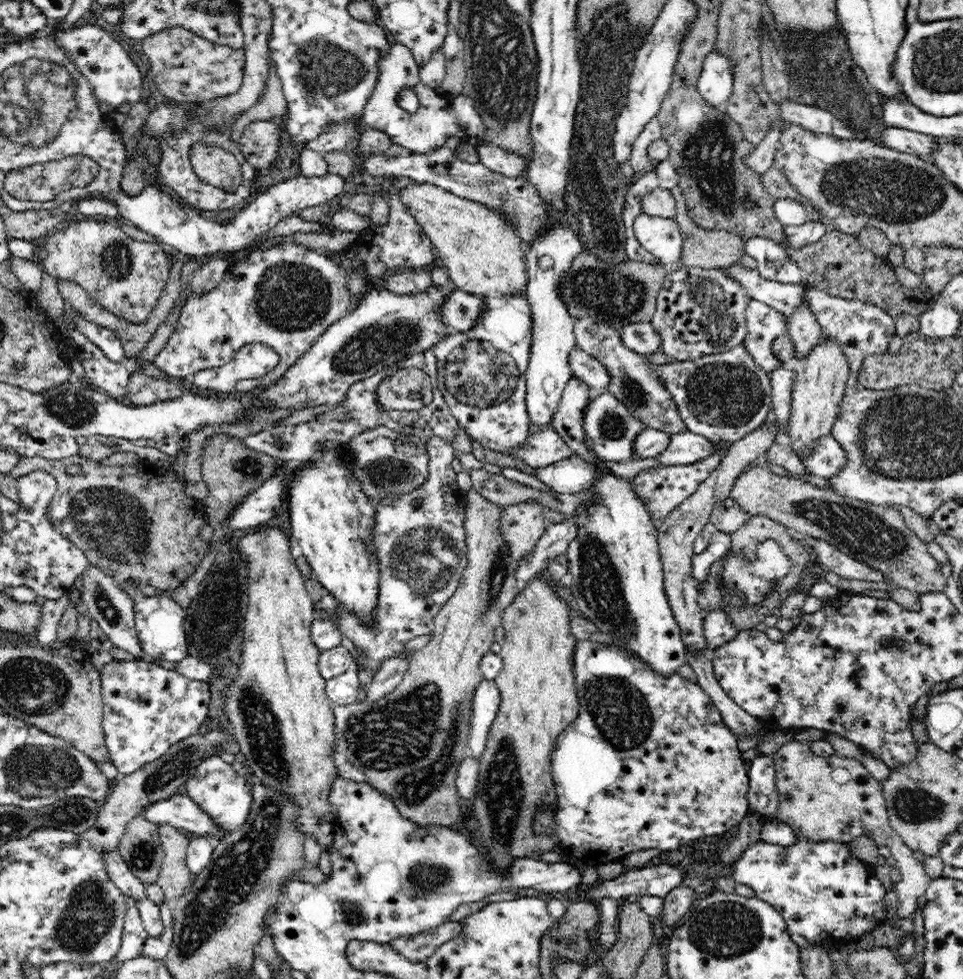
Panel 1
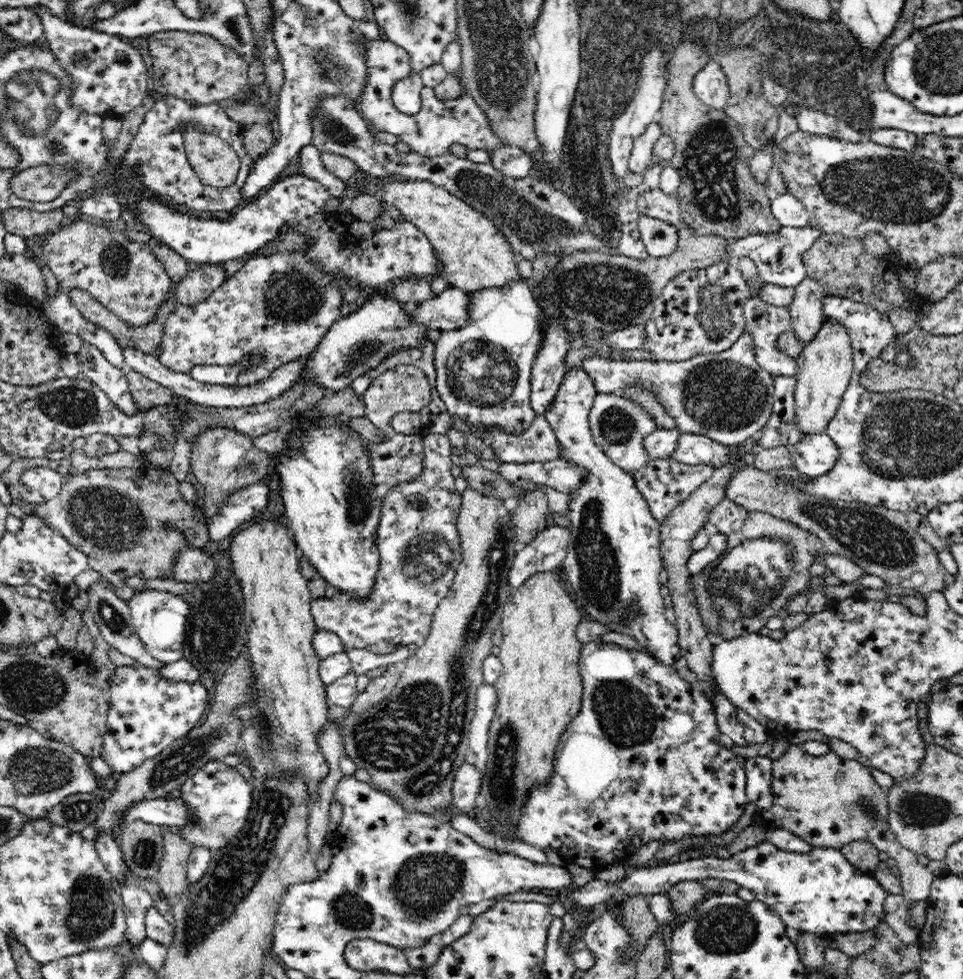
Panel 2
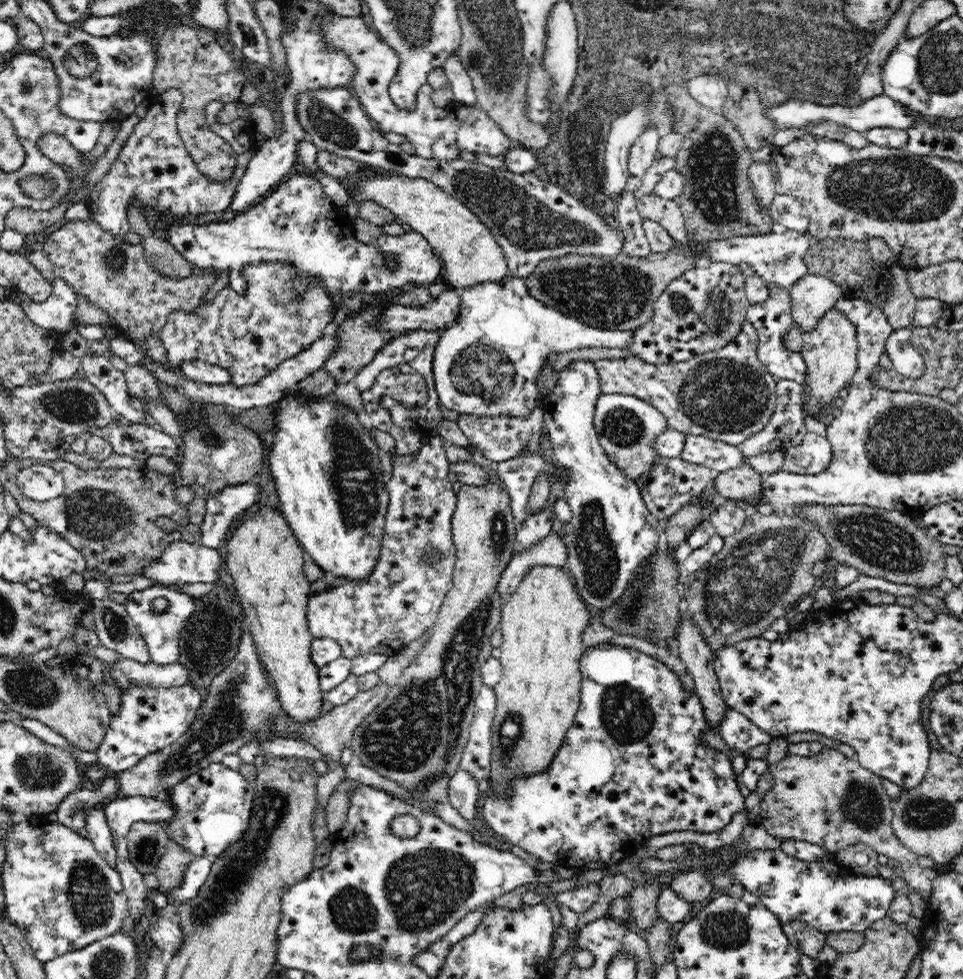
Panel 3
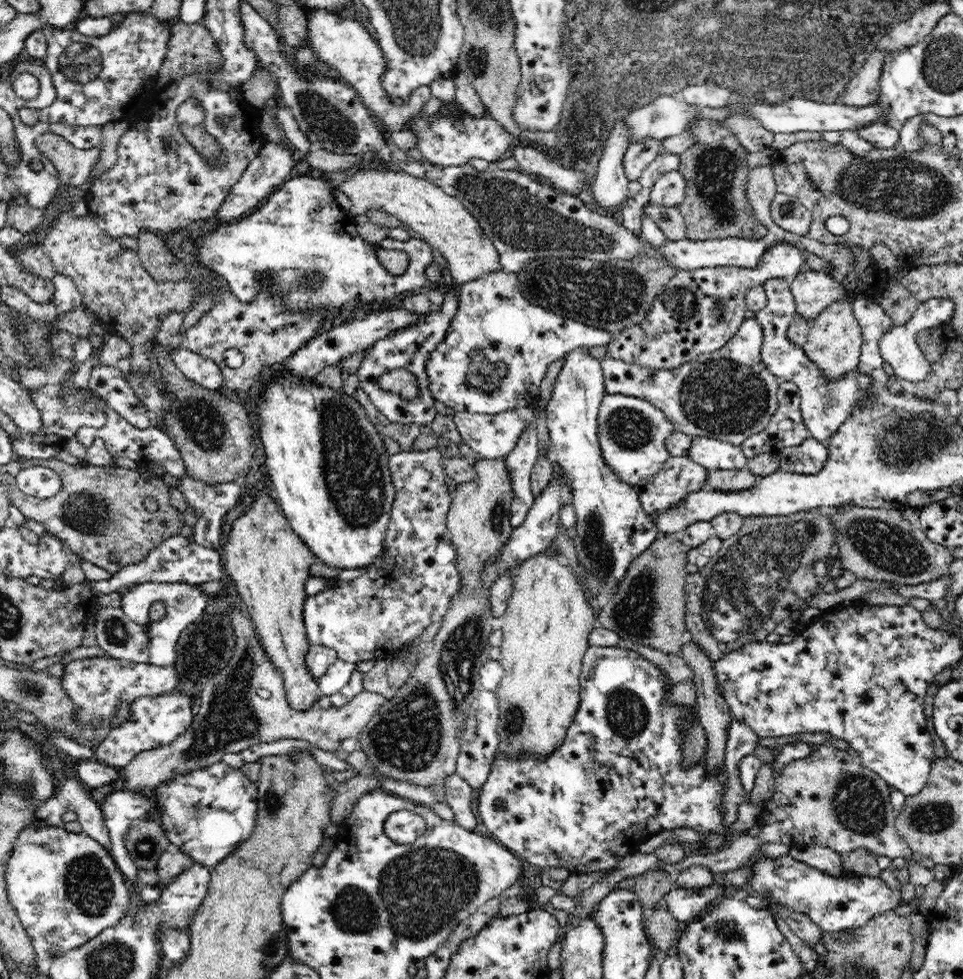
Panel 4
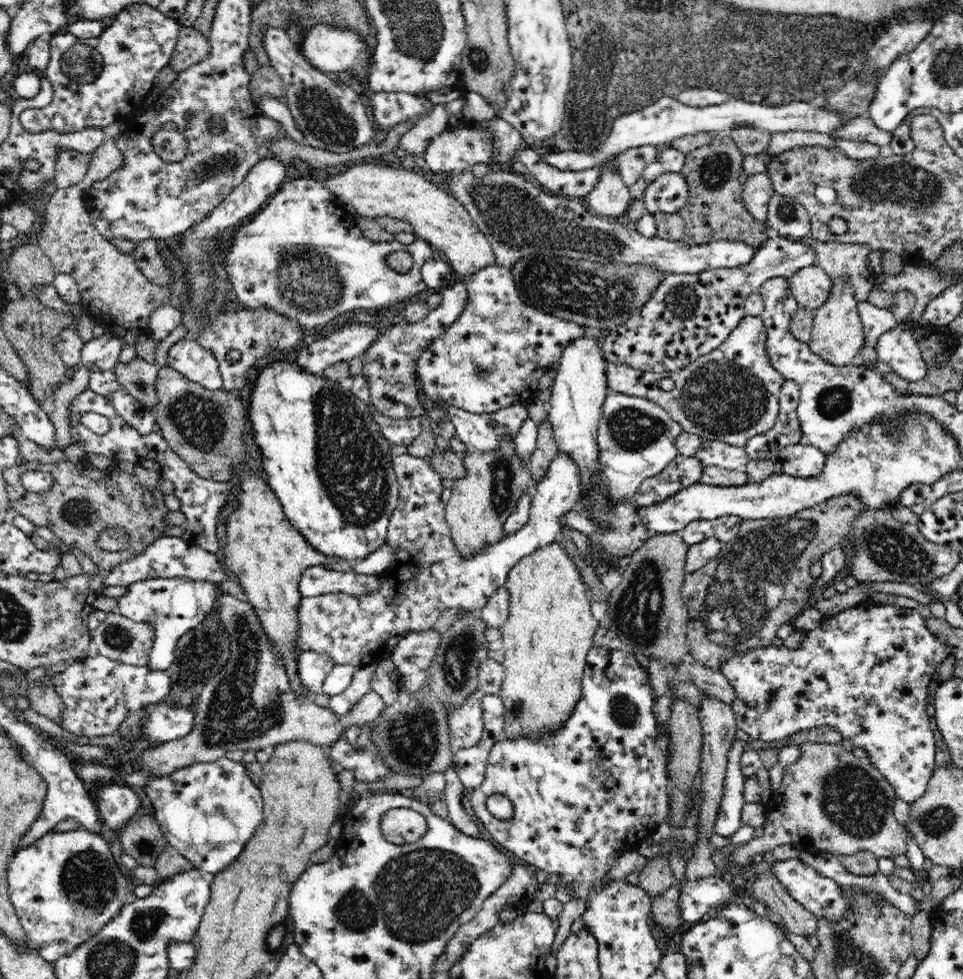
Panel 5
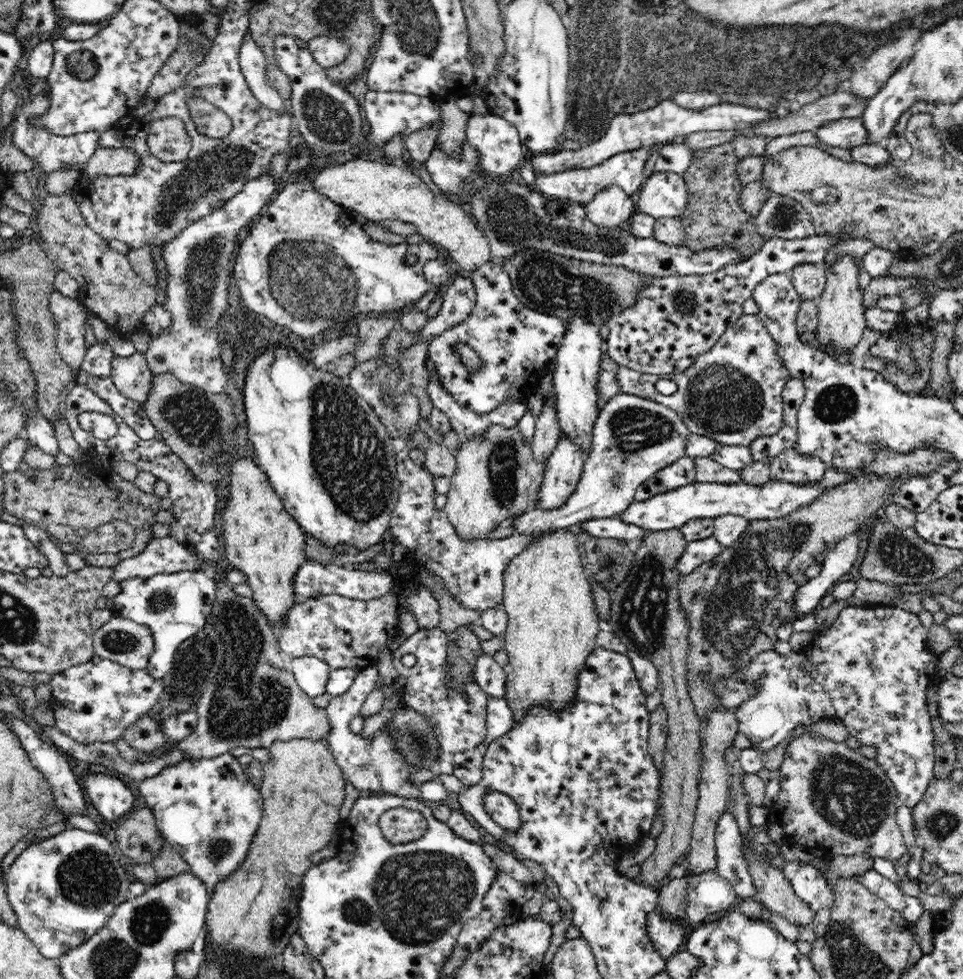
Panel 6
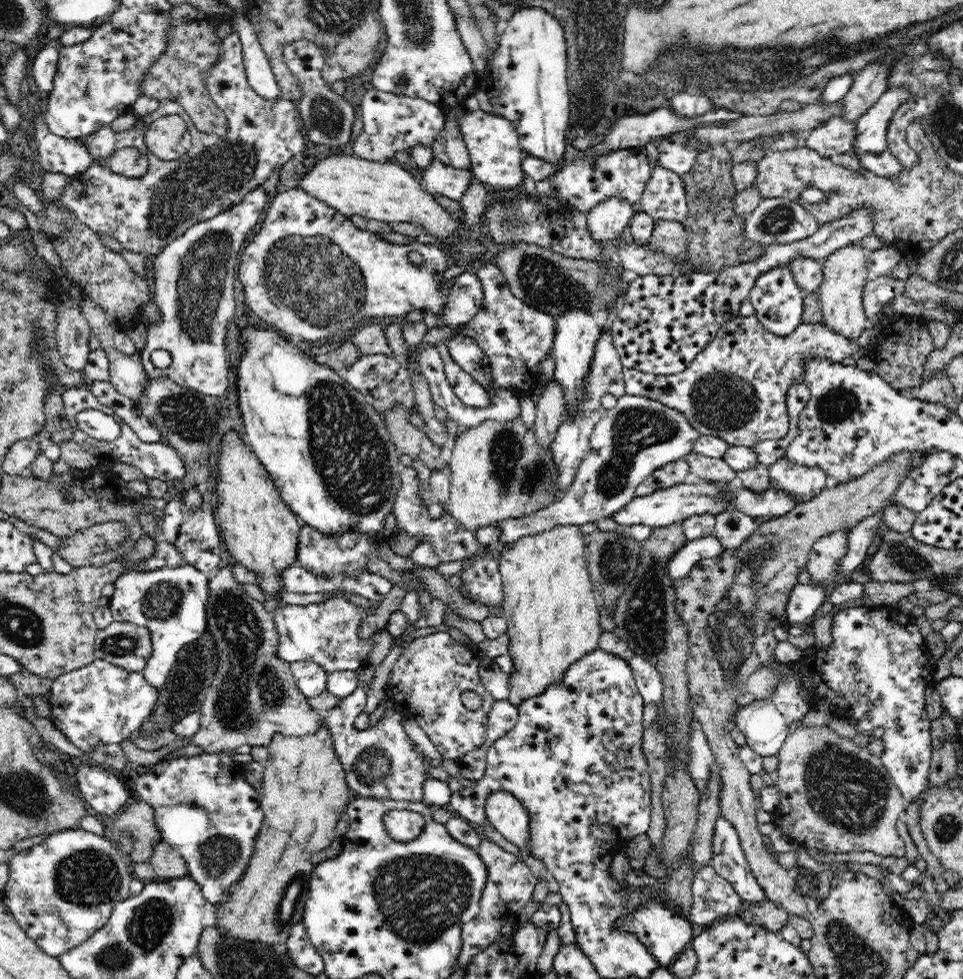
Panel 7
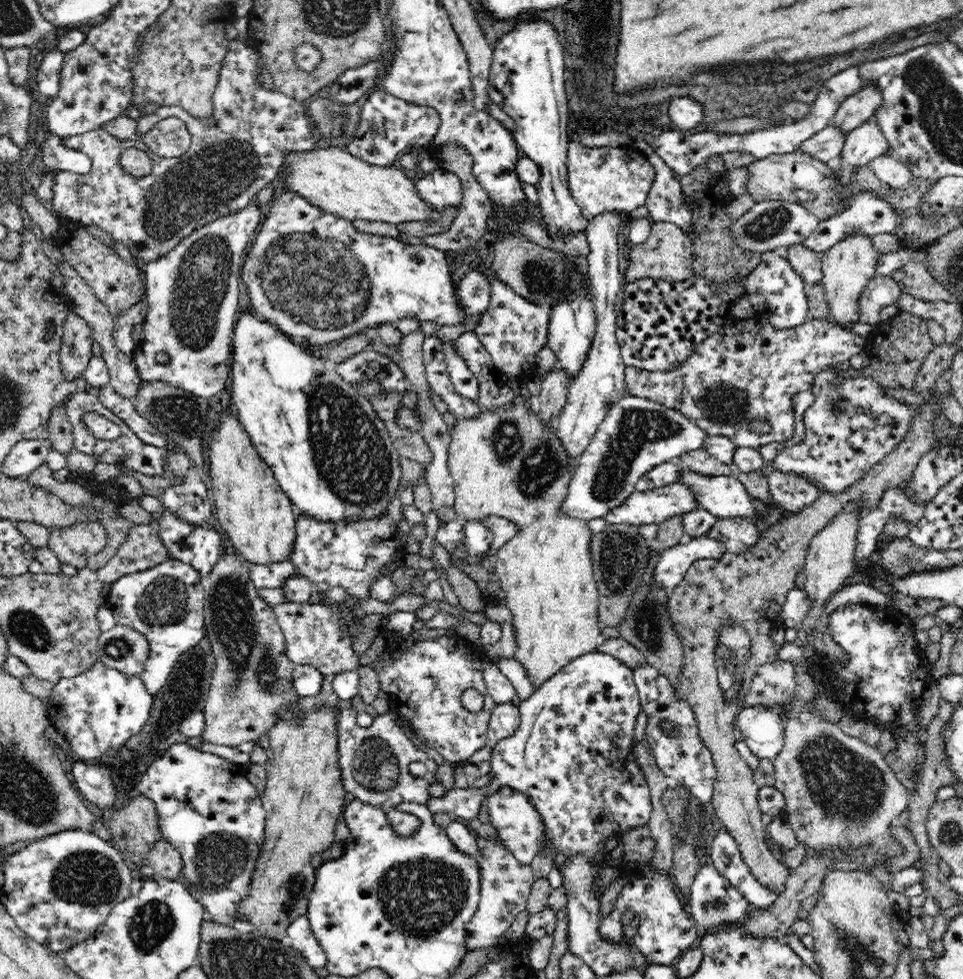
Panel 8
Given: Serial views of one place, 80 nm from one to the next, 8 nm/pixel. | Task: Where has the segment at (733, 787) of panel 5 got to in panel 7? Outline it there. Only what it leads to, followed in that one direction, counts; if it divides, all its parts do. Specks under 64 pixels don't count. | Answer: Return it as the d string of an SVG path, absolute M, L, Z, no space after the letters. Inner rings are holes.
M722 816L715 822L710 864L747 904L766 901L764 889L746 860L736 829Z

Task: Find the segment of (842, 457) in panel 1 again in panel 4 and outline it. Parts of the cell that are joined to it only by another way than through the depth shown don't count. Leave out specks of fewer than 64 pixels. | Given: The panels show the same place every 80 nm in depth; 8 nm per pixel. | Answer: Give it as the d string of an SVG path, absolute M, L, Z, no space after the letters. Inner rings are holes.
M813 436L798 446L789 446L776 454L779 470L794 474L818 474L829 457L829 447L818 442Z

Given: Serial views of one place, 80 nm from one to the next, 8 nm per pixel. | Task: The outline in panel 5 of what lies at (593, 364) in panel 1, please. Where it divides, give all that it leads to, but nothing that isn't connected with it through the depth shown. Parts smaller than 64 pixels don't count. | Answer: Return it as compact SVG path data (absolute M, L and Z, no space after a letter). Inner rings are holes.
M746 315L718 348L678 371L644 372L628 364L606 361L607 390L651 400L664 408L683 432L744 447L752 436L774 426L779 410L778 396L785 379L770 366L766 342L762 318ZM662 378L674 380L674 389L660 389L657 383Z

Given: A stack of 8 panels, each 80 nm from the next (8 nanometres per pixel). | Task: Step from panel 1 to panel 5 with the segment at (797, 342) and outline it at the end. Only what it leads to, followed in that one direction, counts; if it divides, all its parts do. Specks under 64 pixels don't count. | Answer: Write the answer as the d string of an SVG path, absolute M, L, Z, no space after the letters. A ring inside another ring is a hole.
M818 264L801 268L786 280L800 308L816 311L831 295L833 280Z

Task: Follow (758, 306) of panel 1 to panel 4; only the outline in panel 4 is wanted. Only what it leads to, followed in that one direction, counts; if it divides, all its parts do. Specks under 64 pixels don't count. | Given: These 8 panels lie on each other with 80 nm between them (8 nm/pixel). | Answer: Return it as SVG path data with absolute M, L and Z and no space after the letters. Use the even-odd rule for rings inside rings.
M771 278L762 285L768 298L768 304L757 314L752 314L759 326L762 327L763 341L760 354L762 362L774 376L781 381L797 384L801 396L800 410L806 428L818 442L828 445L835 429L842 422L846 422L846 418L852 414L854 404L864 404L864 400L868 398L866 392L872 386L870 383L872 377L853 370L838 382L825 382L821 378L819 370L811 364L810 359L806 358L802 347L788 339L788 327L797 313L795 298L791 293L789 283L788 279Z

